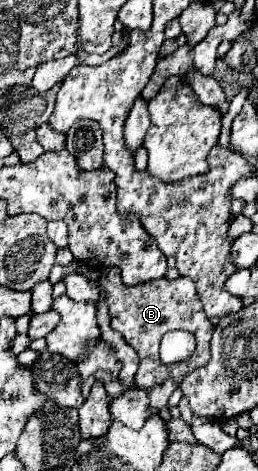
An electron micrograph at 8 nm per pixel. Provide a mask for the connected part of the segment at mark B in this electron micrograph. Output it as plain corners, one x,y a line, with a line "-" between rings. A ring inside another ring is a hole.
111,267
105,269
99,285
107,297
107,307
111,315
111,327
123,335
123,339
139,353
141,365
139,373
135,375
135,385
141,389
153,389
155,385
161,385
165,379
175,379
177,383
183,381
183,377
191,371
195,371
199,365
205,365
209,361
209,343
211,343
211,333
213,325
207,319
203,305
197,297
197,289
189,277
179,277
175,281
169,281
165,277
149,281
147,285
137,285
137,287
127,287
121,281
119,269
-
171,329
183,329
195,335
195,351
191,357
185,361
165,365
159,359
159,343
161,337
171,331

